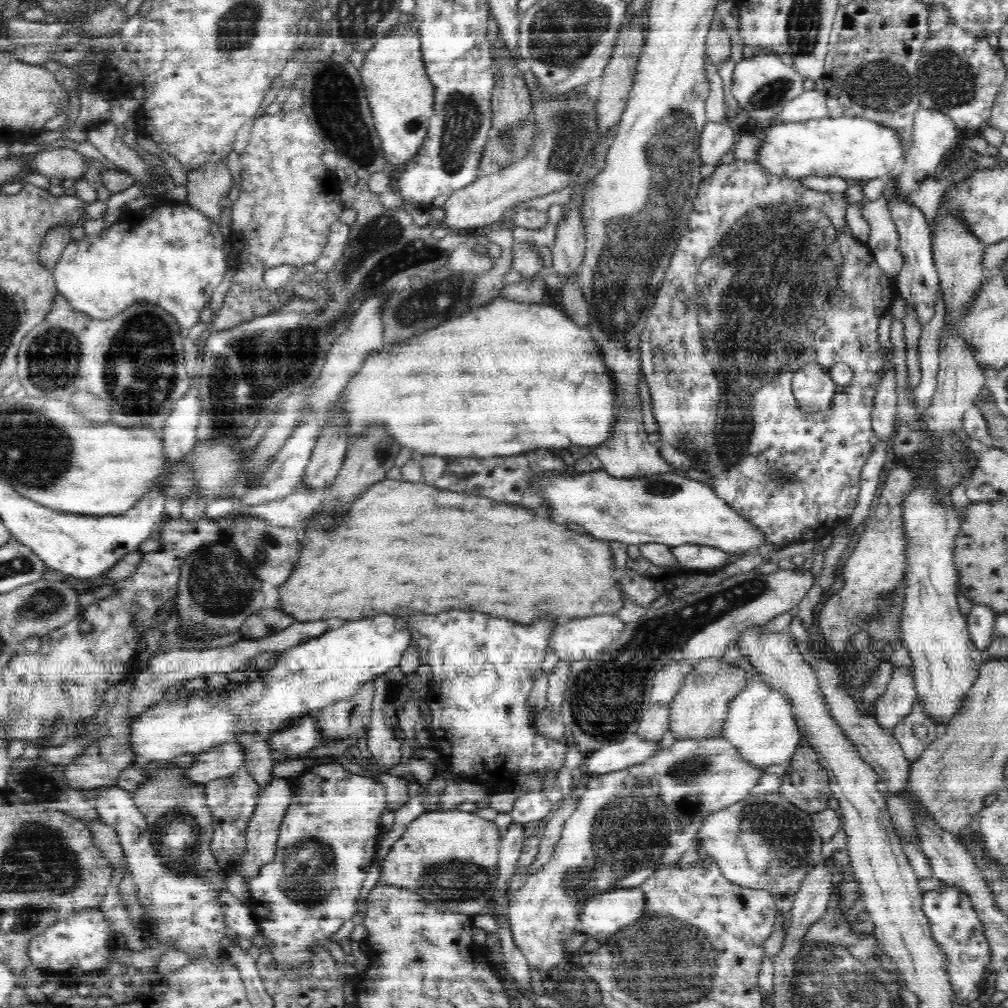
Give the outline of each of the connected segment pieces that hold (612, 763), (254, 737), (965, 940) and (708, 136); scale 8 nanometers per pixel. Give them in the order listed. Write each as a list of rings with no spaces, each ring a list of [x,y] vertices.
[[[630,733],[626,738],[611,742],[586,756],[586,773],[596,776],[614,772],[644,762],[660,750],[662,746],[658,741],[644,740],[638,734]]]
[[[240,733],[235,741],[244,751],[248,774],[263,789],[272,778],[272,770],[277,762],[273,758],[274,751],[264,742],[264,735],[258,733]]]
[[[952,885],[942,890],[928,890],[922,898],[922,910],[928,919],[932,938],[947,960],[947,971],[954,1000],[972,1004],[981,998],[984,974],[991,960],[991,948],[982,921],[972,907],[970,895]]]
[[[708,121],[699,139],[702,164],[718,165],[722,156],[733,150],[741,131],[741,126],[736,122]]]

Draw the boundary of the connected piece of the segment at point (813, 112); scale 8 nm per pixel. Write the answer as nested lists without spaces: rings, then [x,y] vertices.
[[[810,90],[800,94],[780,112],[780,118],[770,124],[785,122],[800,122],[806,119],[822,119],[828,117],[827,96],[821,94],[820,90]]]

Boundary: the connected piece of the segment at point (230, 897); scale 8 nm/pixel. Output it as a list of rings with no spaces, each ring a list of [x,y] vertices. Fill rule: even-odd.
[[[224,884],[217,898],[223,904],[225,923],[239,938],[252,940],[260,931],[249,905],[242,903]]]

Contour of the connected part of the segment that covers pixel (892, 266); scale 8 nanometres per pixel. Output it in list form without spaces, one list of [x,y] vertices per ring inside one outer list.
[[[884,197],[861,204],[863,218],[872,230],[872,238],[867,243],[872,257],[890,278],[896,278],[903,265],[903,254],[899,232],[892,219],[887,200]]]

